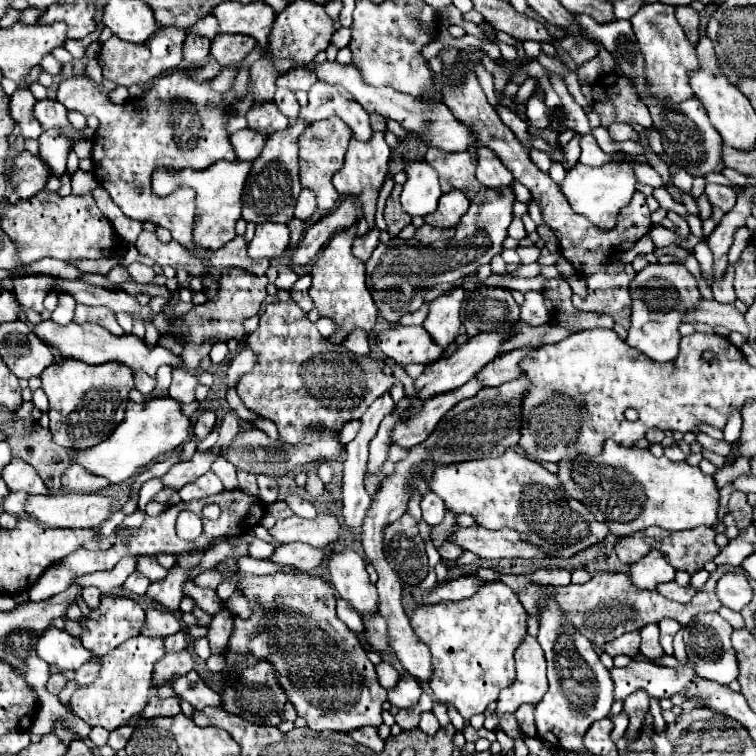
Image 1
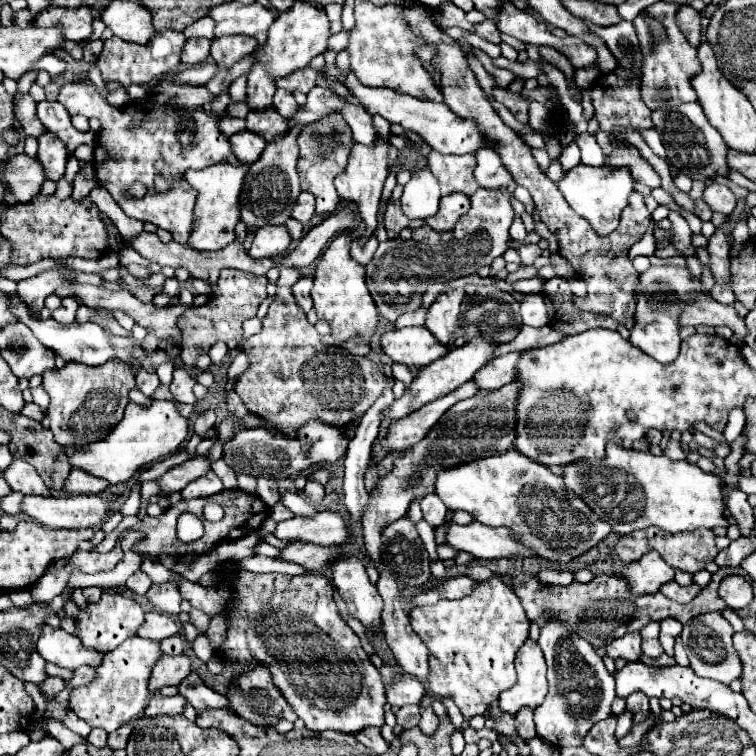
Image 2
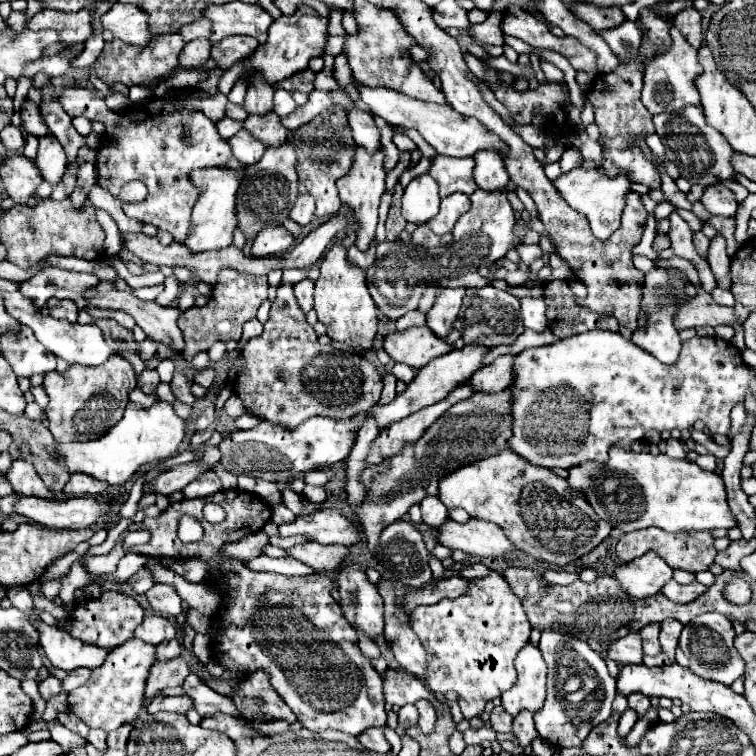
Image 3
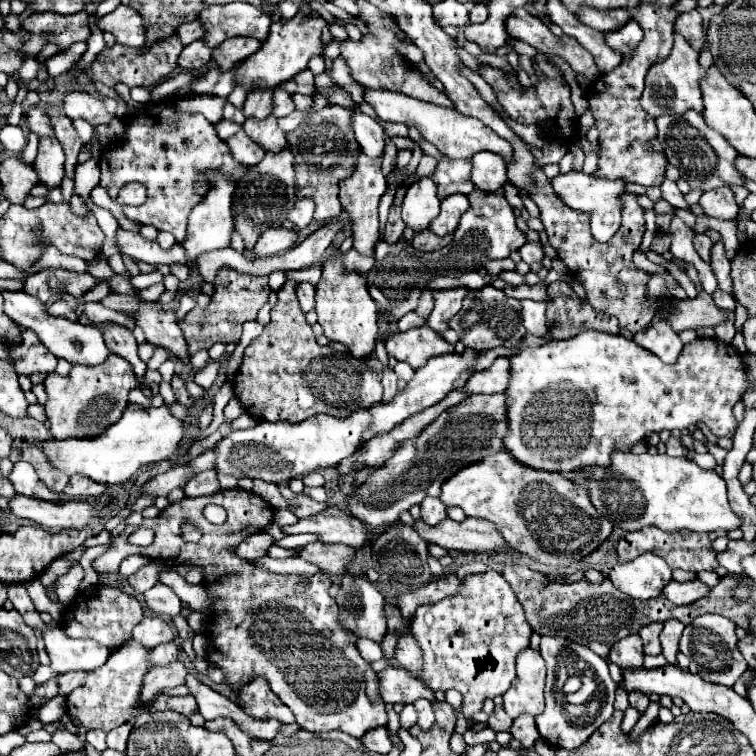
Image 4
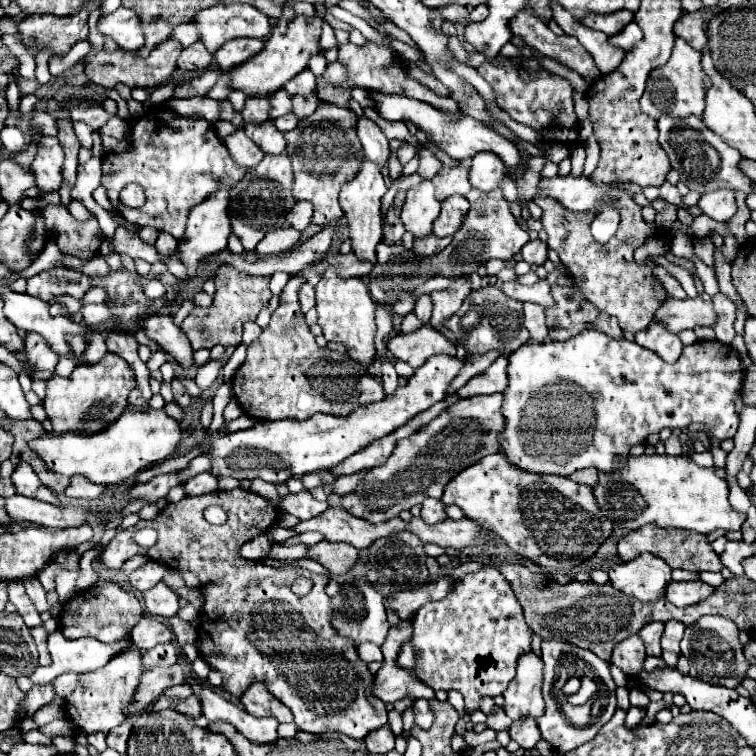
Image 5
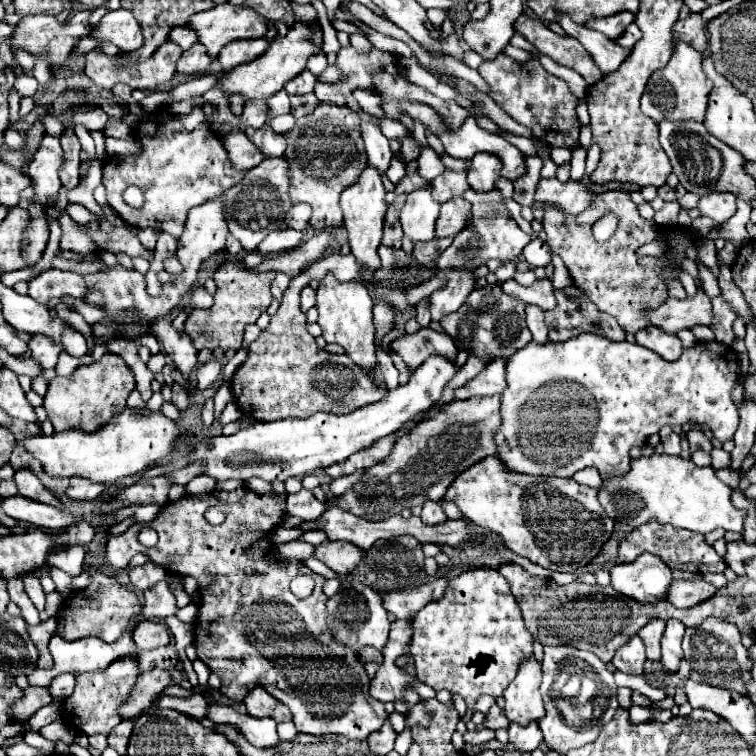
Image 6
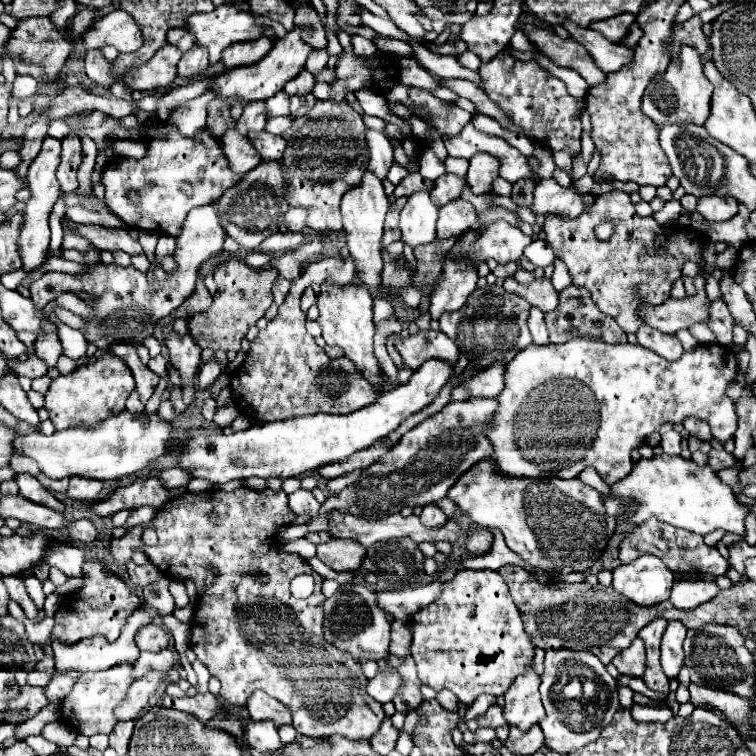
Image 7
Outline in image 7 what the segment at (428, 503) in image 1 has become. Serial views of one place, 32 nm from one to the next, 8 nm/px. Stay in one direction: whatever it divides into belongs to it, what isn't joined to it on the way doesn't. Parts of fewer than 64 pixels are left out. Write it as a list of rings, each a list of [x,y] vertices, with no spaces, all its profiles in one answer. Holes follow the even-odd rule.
[[[426,504],[422,514],[420,514],[420,520],[422,520],[422,524],[426,528],[440,528],[440,526],[444,526],[448,522],[448,516],[438,506]]]

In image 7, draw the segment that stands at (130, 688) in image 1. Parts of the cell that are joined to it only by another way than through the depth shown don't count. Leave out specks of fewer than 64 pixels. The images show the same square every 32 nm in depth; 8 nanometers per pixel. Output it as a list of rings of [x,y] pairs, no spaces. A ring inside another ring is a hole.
[[[130,664],[114,666],[106,672],[84,672],[76,680],[70,694],[64,698],[64,702],[60,706],[64,722],[68,722],[76,732],[80,732],[88,738],[94,734],[100,734],[100,732],[110,734],[116,724],[114,708],[120,704],[120,700],[124,700],[130,684],[132,684],[132,666]]]

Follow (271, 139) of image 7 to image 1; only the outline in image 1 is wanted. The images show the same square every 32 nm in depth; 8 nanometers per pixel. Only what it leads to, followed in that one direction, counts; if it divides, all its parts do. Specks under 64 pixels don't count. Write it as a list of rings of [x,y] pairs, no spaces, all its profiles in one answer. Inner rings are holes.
[[[274,102],[254,104],[254,106],[248,110],[246,120],[248,120],[248,128],[250,128],[250,130],[262,132],[264,136],[272,136],[274,132],[288,128],[288,118],[276,108]]]

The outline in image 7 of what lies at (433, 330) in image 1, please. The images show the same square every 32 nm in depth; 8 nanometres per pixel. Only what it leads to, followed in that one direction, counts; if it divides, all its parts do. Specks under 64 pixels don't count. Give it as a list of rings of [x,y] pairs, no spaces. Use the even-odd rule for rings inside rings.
[[[450,260],[444,264],[442,282],[438,282],[432,298],[430,298],[430,316],[432,320],[438,320],[442,312],[460,310],[468,296],[476,290],[478,272],[476,264],[466,264],[458,260]]]

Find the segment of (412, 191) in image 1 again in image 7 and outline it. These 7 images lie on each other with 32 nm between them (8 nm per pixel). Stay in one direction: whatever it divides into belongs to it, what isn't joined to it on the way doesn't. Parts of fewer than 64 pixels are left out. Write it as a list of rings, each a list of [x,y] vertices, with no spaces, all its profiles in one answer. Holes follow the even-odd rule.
[[[416,192],[408,198],[404,210],[400,212],[400,232],[402,242],[410,244],[412,248],[420,244],[430,244],[436,240],[436,218],[438,206],[432,204],[428,192]]]

